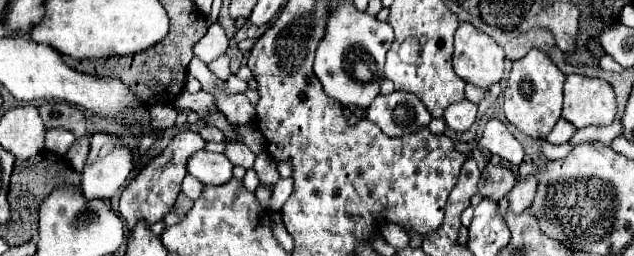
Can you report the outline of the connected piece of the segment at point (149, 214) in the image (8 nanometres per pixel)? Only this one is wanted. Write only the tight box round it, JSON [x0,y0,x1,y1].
[118,133,206,229]

